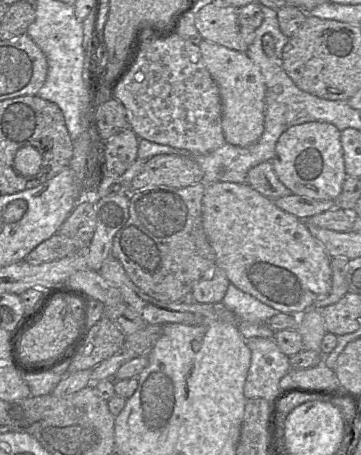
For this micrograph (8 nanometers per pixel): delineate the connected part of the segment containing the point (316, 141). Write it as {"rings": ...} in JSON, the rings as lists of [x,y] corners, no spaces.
{"rings":[[[307,122],[292,126],[279,137],[272,160],[274,172],[291,195],[320,201],[335,201],[345,179],[341,132],[332,124]]]}

